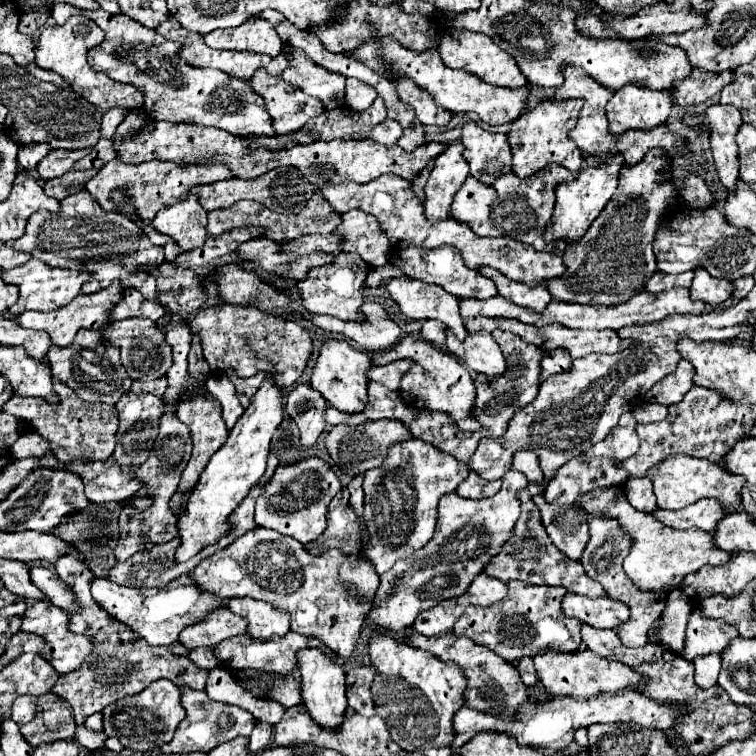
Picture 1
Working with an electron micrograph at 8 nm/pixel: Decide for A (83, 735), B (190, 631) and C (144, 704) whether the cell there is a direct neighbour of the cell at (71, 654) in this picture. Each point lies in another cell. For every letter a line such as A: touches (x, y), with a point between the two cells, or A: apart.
A: apart
B: apart
C: apart

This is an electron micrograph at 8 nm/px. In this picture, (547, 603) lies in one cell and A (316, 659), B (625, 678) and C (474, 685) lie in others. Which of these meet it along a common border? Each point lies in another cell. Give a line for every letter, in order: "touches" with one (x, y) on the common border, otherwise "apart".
A: apart
B: touches (554, 650)
C: touches (484, 646)

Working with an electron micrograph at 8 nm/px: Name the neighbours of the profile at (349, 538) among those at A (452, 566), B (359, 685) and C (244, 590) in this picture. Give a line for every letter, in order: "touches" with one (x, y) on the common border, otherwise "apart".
A: apart
B: apart
C: touches (327, 550)

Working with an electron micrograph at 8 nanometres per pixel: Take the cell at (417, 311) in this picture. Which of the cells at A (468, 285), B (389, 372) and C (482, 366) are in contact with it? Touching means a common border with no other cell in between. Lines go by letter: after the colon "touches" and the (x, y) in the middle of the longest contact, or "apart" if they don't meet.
A: touches (434, 284)
B: apart
C: touches (456, 336)

